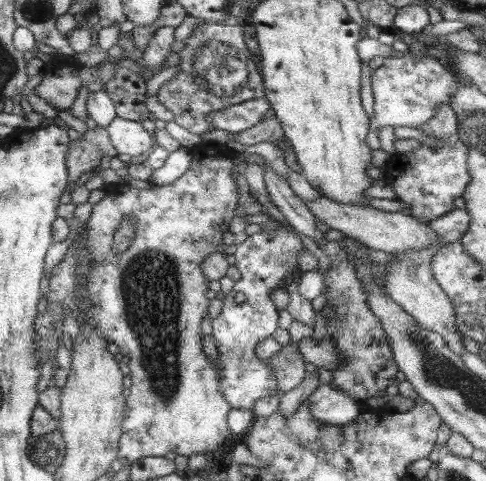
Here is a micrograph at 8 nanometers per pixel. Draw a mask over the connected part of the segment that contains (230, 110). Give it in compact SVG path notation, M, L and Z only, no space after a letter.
M257 97L253 100L243 101L241 104L225 107L219 111L211 111L207 113L207 122L213 128L237 134L255 126L257 122L265 118L265 113L270 111L267 98Z

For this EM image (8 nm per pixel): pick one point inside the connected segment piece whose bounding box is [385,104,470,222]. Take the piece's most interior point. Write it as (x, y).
(428, 179)

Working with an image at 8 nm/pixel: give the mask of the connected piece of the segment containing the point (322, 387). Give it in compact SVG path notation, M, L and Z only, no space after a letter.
M319 384L317 389L306 398L311 416L321 424L342 426L355 422L355 416L361 411L361 403L327 384Z

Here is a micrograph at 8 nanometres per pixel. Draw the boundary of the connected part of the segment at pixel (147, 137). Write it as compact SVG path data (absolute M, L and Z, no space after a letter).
M115 117L106 126L110 143L119 154L139 156L153 150L153 136L138 121Z

